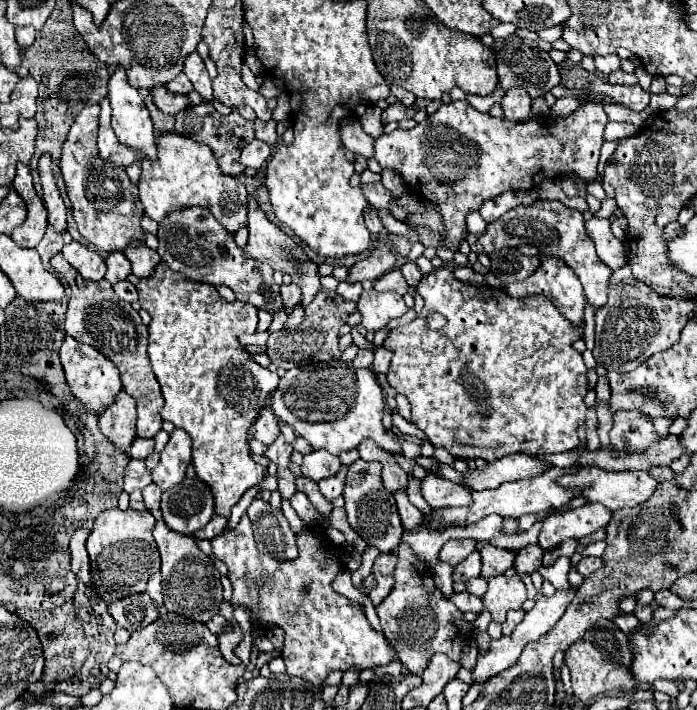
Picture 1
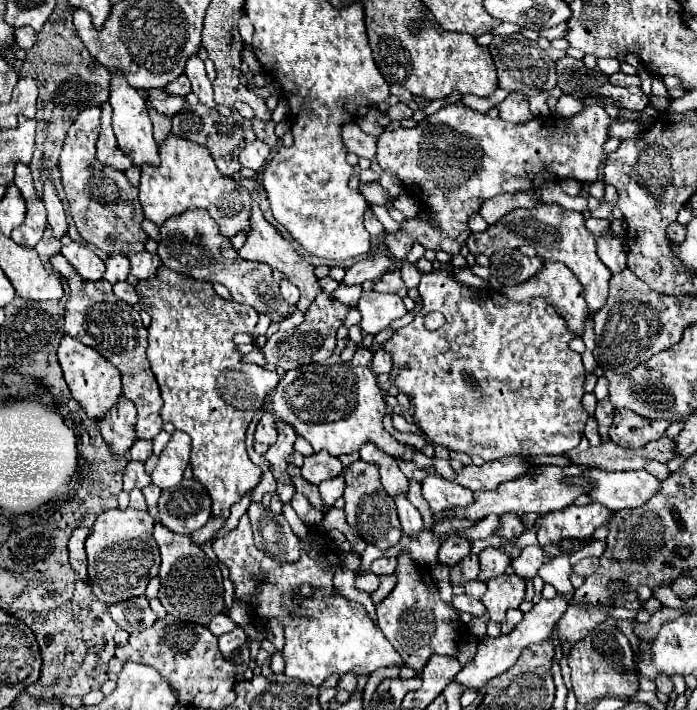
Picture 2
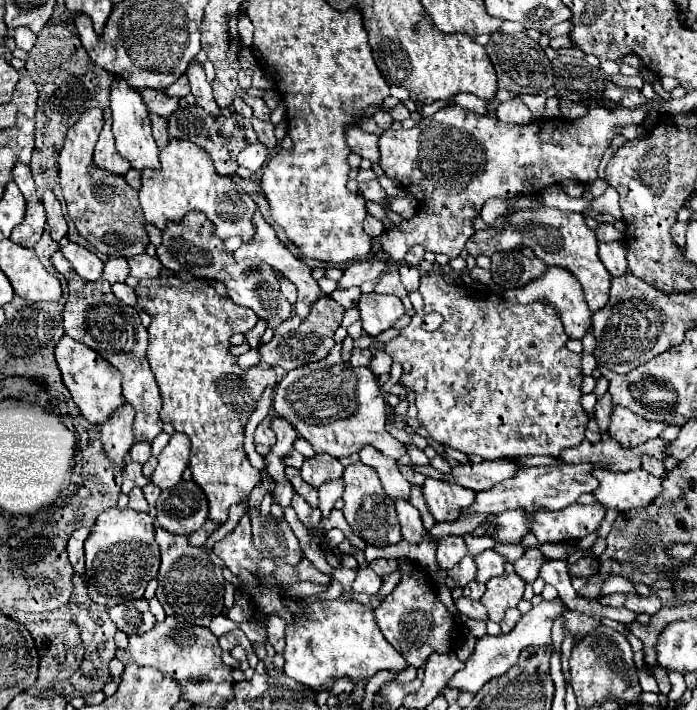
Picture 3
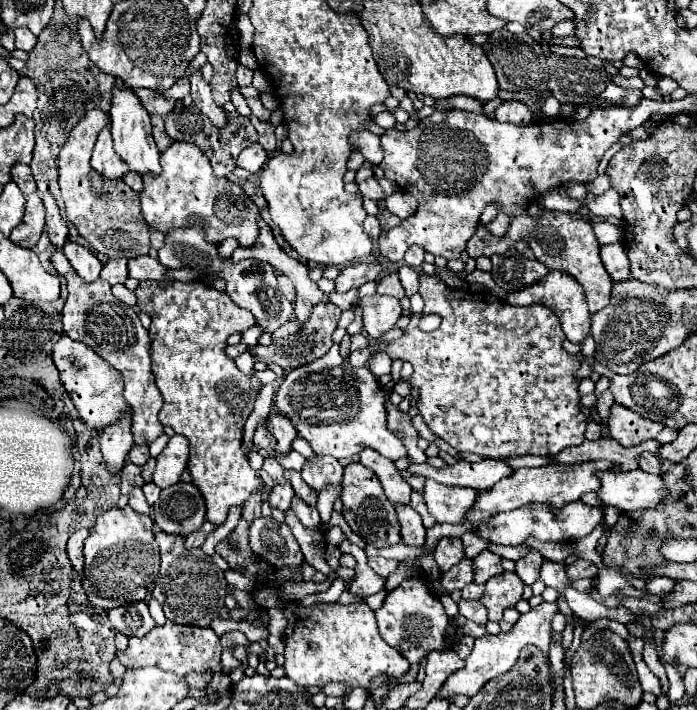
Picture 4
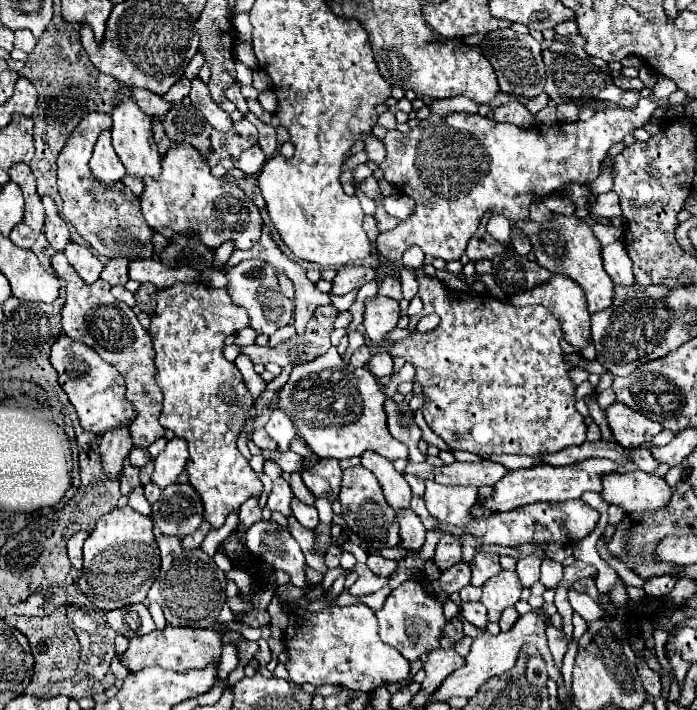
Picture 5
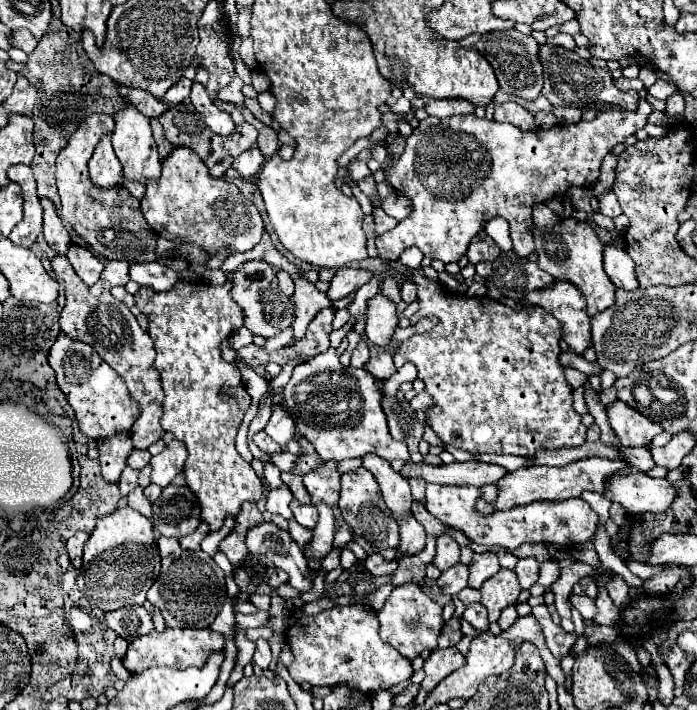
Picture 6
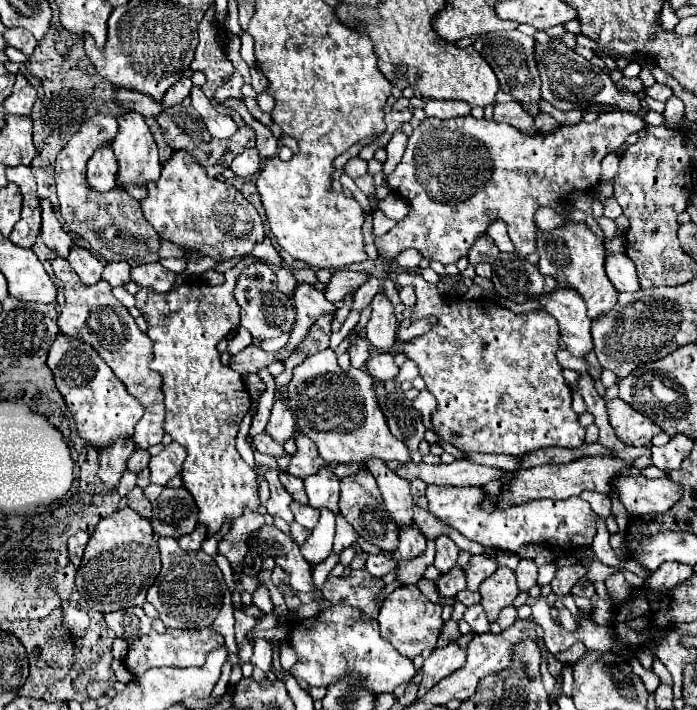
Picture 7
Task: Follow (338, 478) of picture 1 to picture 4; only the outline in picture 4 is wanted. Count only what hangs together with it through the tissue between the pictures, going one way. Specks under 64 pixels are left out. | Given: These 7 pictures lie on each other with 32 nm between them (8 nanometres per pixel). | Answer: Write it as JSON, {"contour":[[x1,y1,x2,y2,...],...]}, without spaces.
{"contour":[[328,486,324,488,320,494,318,494,318,502,316,502,316,508,320,512,320,520,322,520,322,526,320,526,320,532,326,534,326,522,330,520,330,514,332,514,332,504,334,500,340,496,340,490,342,486]]}

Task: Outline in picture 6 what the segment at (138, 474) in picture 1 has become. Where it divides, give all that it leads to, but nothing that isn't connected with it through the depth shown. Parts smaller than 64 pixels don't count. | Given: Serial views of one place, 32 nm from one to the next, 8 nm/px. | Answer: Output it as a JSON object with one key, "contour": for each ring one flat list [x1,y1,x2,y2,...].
{"contour":[[126,466,124,472,122,472,122,478,118,482,120,494,128,496,128,492,132,492,136,486,138,486,138,470,132,470,130,466]]}

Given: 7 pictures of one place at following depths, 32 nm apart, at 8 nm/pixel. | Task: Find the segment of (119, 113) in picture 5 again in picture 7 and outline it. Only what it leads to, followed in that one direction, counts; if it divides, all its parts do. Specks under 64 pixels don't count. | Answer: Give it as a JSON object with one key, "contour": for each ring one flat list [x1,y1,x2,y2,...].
{"contour":[[128,112,118,118,118,134,114,138,114,156,118,162,118,174,116,174,116,184,126,188,130,184,134,186,146,186,148,182,154,182,160,178,160,162,158,162,158,148,154,144,154,138,144,122,144,116]]}

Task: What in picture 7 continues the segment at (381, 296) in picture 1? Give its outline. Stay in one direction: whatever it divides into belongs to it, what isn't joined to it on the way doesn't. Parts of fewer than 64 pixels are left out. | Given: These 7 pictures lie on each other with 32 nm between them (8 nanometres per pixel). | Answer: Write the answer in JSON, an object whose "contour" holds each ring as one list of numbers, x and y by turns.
{"contour":[[380,292,372,300,372,318,366,324,366,338,380,352,388,352,396,342,396,316,392,302]]}

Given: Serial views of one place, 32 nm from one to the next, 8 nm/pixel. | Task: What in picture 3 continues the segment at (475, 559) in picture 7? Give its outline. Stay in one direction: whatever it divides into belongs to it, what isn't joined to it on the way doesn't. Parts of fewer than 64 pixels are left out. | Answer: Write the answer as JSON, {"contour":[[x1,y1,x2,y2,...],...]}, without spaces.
{"contour":[[484,550,482,554,478,554,476,556,476,566,478,566,476,582,484,584,484,582,488,582,494,576,504,574,504,562,506,562,506,558,500,556,494,550]]}

